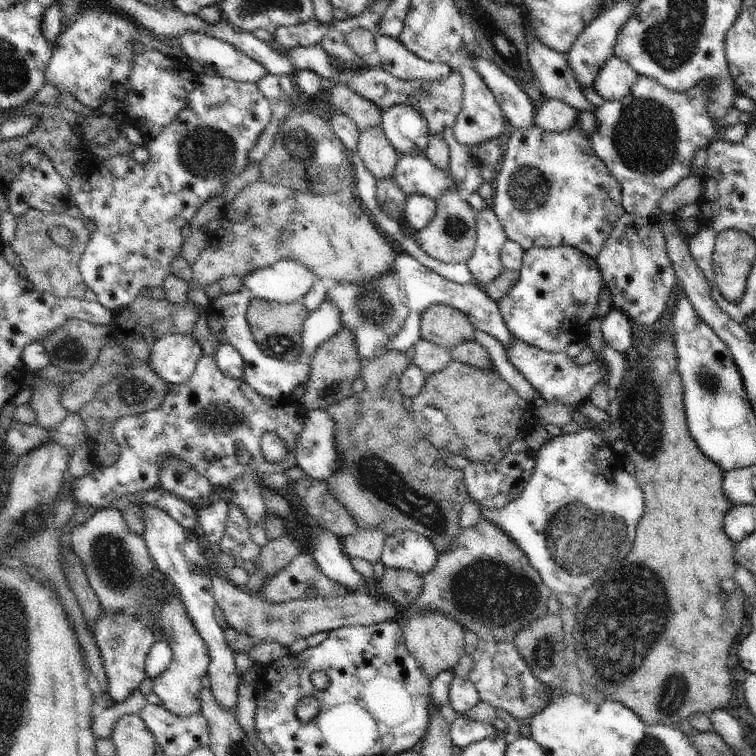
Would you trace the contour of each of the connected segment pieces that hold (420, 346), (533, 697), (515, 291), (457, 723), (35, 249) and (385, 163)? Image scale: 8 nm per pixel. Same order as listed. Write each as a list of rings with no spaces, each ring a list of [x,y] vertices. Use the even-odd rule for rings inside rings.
[[[421,338],[411,351],[411,362],[428,376],[444,370],[451,362],[451,350]]]
[[[479,640],[472,658],[474,664],[467,677],[478,689],[480,701],[488,703],[496,709],[506,710],[520,722],[536,716],[551,703],[551,686],[540,682],[534,676],[534,672],[524,662],[524,658],[514,642]]]
[[[570,246],[532,247],[524,252],[519,271],[516,286],[497,302],[504,324],[512,336],[552,354],[565,353],[568,346],[584,340],[586,326],[594,317],[600,293],[606,286],[596,260],[579,248]]]
[[[463,714],[454,720],[450,728],[452,744],[461,749],[479,740],[484,740],[484,738],[498,738],[498,736],[500,732],[492,724],[470,720]]]
[[[30,209],[28,212],[16,216],[15,235],[10,245],[18,256],[22,275],[32,284],[32,288],[36,288],[40,292],[48,292],[56,298],[76,297],[82,300],[88,286],[84,284],[80,276],[79,260],[82,258],[90,237],[91,232],[88,226],[80,218],[72,217],[68,213],[44,213],[40,210]],[[54,226],[68,228],[76,236],[74,244],[68,248],[60,248],[58,244],[54,244],[48,234],[50,228],[54,228]]]
[[[381,125],[368,126],[360,131],[357,148],[364,166],[377,181],[393,178],[399,154],[386,138]]]

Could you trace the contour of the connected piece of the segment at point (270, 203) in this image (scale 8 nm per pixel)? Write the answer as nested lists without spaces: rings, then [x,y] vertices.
[[[262,180],[248,184],[235,196],[232,210],[224,214],[220,228],[216,228],[211,234],[210,243],[191,266],[192,280],[189,286],[192,290],[204,291],[206,286],[222,280],[225,276],[238,276],[242,279],[252,270],[271,266],[284,258],[304,264],[317,279],[330,284],[367,285],[372,280],[380,280],[380,276],[392,270],[399,252],[364,209],[361,201],[353,194],[354,191],[354,188],[348,186],[337,193],[315,195],[296,192]]]

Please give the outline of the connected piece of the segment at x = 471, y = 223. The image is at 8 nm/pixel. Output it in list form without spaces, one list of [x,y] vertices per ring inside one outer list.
[[[448,190],[440,196],[432,222],[415,234],[416,240],[426,254],[443,263],[465,263],[475,249],[477,211],[472,209],[467,197],[456,190]]]

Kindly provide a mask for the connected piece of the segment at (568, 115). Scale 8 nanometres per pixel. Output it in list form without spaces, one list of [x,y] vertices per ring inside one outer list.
[[[543,98],[536,108],[536,127],[546,132],[564,132],[579,125],[579,111],[564,100]]]

